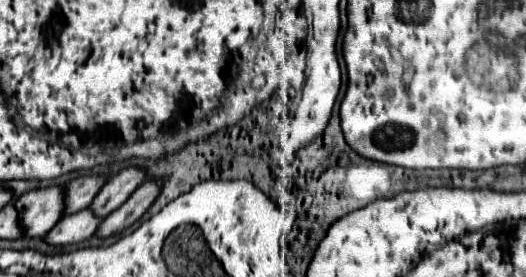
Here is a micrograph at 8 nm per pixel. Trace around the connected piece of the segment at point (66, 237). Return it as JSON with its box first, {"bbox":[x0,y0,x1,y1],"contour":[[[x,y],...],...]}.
{"bbox":[44,211,102,247],"contour":[[[92,211],[86,213],[76,213],[68,215],[68,219],[60,219],[46,235],[44,241],[52,247],[66,247],[66,245],[76,245],[86,241],[88,237],[94,235],[96,227],[102,221],[98,221]]]}

